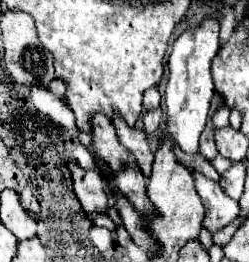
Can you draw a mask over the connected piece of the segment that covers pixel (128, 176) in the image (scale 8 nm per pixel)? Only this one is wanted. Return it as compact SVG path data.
M130 161L124 171L116 173L114 183L118 191L132 201L140 215L146 215L146 211L150 211L150 203L146 203L146 179L134 161Z

